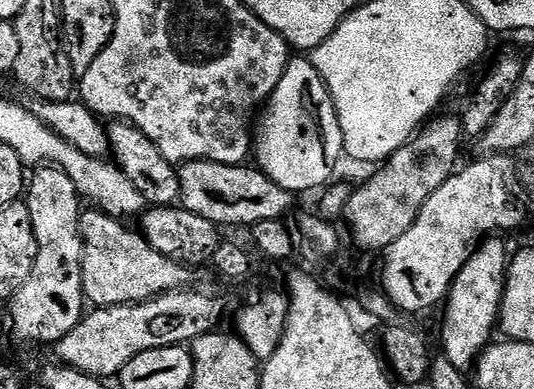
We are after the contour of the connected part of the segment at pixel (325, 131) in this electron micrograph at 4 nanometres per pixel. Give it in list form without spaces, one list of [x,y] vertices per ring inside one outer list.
[[[290,63],[285,68],[283,79],[279,79],[279,87],[275,87],[267,104],[260,110],[255,125],[255,157],[257,153],[256,164],[261,172],[294,195],[305,193],[308,189],[320,190],[334,180],[333,168],[336,167],[337,160],[342,160],[344,147],[343,131],[339,127],[337,112],[325,80],[311,63]]]

